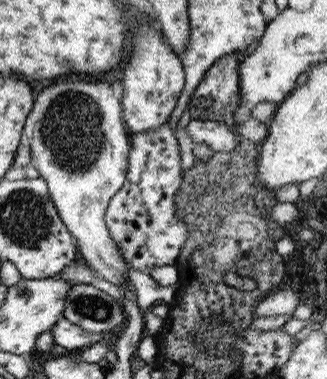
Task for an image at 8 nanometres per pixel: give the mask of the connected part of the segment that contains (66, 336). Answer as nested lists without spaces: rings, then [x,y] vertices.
[[[59,318],[52,326],[49,329],[49,333],[53,336],[55,345],[70,351],[82,351],[93,345],[93,343],[99,343],[99,341],[103,341],[105,334],[87,333],[81,330],[78,325],[73,325],[73,323],[65,318]]]

